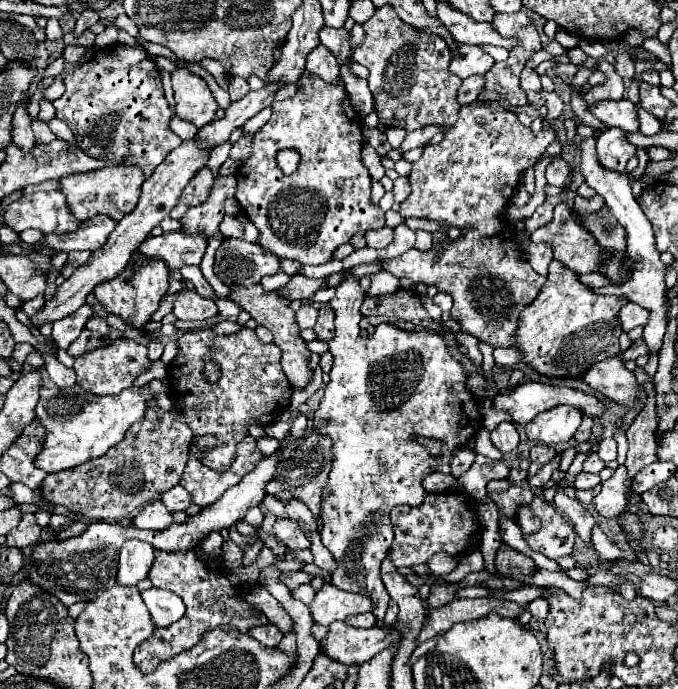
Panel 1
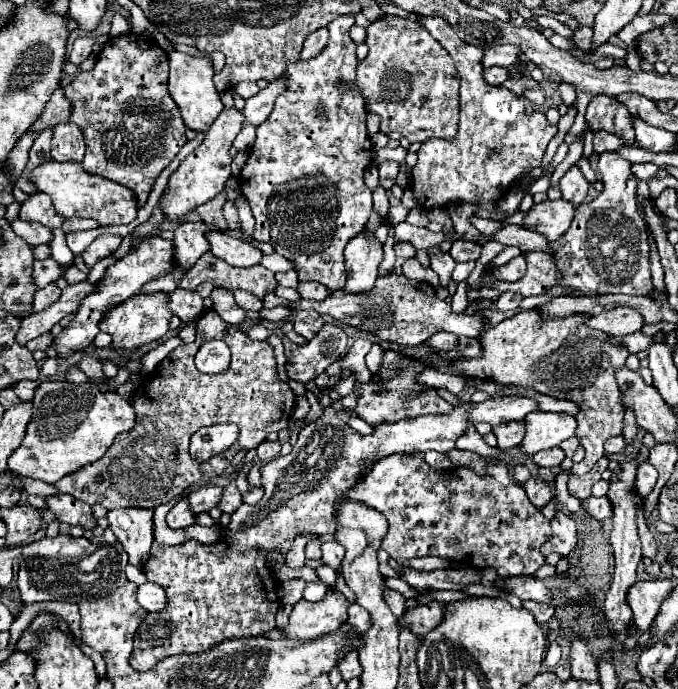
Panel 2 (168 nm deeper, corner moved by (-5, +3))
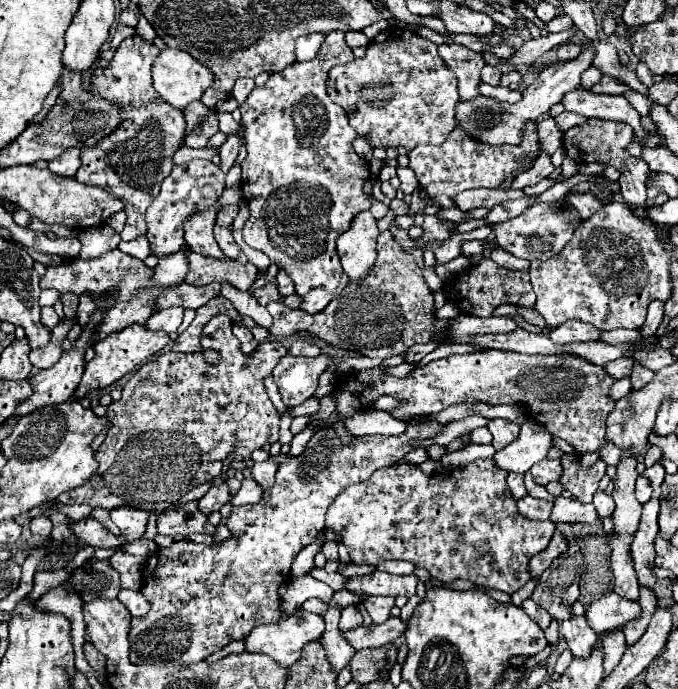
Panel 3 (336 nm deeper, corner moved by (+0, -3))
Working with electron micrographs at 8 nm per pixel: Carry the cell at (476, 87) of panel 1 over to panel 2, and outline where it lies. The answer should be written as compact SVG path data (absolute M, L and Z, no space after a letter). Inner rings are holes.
M486 68L486 70L484 70L484 80L486 80L490 86L500 86L502 82L508 80L506 68Z

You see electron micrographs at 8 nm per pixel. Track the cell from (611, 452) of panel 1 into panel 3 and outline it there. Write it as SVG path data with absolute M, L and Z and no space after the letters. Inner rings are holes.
M609 442L605 448L601 448L601 460L603 460L607 466L615 466L617 460L619 460L619 456L621 456L621 450L619 450L613 442Z

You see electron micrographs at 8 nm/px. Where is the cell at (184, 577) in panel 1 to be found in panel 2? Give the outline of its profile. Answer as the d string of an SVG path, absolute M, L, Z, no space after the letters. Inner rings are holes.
M500 396L500 398L490 398L474 408L454 408L446 416L418 416L418 418L406 418L402 422L394 424L382 424L374 428L374 434L370 436L360 436L356 430L352 430L346 420L340 414L328 414L318 418L316 422L306 424L300 434L296 444L292 446L292 452L286 456L274 458L274 462L268 462L260 468L262 482L264 482L264 498L256 506L242 504L234 514L230 524L224 528L224 536L220 542L210 545L200 544L198 540L186 540L178 546L166 546L154 542L152 552L150 552L150 562L144 566L144 574L150 582L160 584L166 590L166 596L170 598L170 606L162 612L152 612L146 616L146 620L140 624L136 638L134 638L134 652L130 656L130 664L134 670L146 672L152 670L160 660L172 656L172 654L194 654L194 652L204 652L210 650L214 644L226 640L226 638L242 638L242 636L260 636L264 632L270 632L276 628L274 616L276 610L280 608L278 602L278 582L266 568L266 552L272 548L280 548L282 552L288 552L296 528L308 530L314 534L332 534L336 528L334 520L334 506L336 500L356 484L356 478L362 470L362 466L368 462L372 466L380 458L388 454L412 454L412 452L426 452L426 450L436 450L446 454L448 450L454 448L456 440L464 434L466 430L466 420L472 420L474 424L478 422L488 422L492 426L502 424L502 422L512 422L512 420L524 420L526 414L532 410L538 410L538 402L534 398L526 396Z

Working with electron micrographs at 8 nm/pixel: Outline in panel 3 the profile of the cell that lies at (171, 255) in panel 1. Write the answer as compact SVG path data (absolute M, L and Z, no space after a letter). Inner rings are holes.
M101 308L95 310L95 314L91 316L91 322L83 328L83 334L79 340L75 340L75 350L69 350L69 352L63 352L61 360L57 364L53 364L51 368L47 370L39 370L35 376L29 378L29 384L33 388L33 394L29 398L25 398L13 412L13 416L27 416L27 414L33 414L33 412L39 412L43 410L45 406L57 406L57 404L63 404L67 402L75 388L79 386L79 380L81 380L81 374L83 374L83 368L85 368L85 360L83 360L83 354L85 354L85 348L91 346L93 342L93 324L97 324L97 320L101 320L105 312L101 312Z

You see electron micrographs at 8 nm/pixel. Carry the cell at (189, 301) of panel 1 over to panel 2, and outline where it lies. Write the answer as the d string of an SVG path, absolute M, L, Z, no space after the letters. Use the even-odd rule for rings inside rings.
M174 290L170 294L170 312L176 314L182 322L192 322L202 318L202 314L208 312L208 308L204 306L204 300L200 298L198 292L194 290Z

